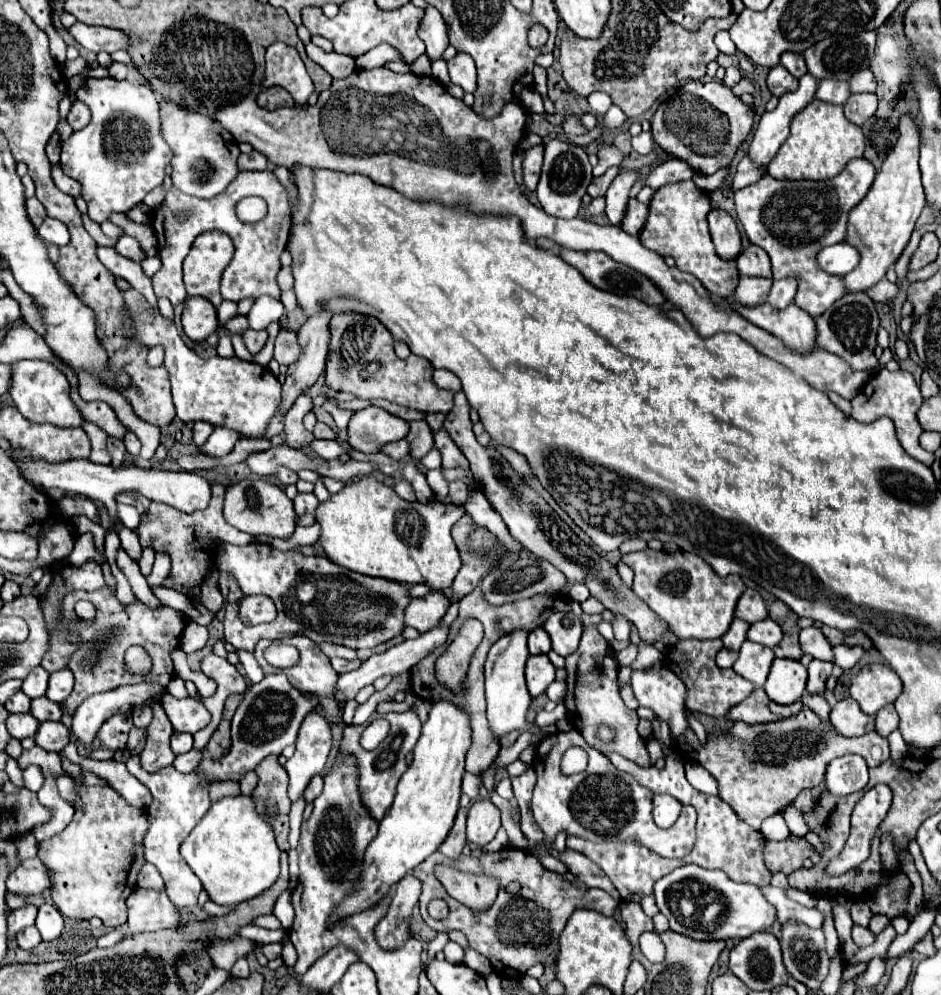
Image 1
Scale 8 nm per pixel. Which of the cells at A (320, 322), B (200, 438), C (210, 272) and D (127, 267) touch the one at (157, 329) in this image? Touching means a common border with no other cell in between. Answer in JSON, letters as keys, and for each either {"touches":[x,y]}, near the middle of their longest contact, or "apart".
{"A":{"touches":[281,398]},"B":{"touches":[206,422]},"C":"apart","D":{"touches":[144,296]}}

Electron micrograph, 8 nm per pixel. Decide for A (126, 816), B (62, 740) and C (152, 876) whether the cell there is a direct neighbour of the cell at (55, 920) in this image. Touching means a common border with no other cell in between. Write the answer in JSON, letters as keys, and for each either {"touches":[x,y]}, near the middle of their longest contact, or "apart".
{"A":{"touches":[58,910]},"B":"apart","C":"apart"}

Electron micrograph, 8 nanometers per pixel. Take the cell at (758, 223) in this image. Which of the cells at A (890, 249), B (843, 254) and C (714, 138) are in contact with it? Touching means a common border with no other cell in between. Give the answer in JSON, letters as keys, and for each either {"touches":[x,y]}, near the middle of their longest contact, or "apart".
{"A":{"touches":[857,204]},"B":{"touches":[820,266]},"C":"apart"}

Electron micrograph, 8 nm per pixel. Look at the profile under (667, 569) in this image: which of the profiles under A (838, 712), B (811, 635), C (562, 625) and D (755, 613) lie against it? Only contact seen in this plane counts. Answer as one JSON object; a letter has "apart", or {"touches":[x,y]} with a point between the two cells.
{"A":"apart","B":"apart","C":"apart","D":{"touches":[736,602]}}

